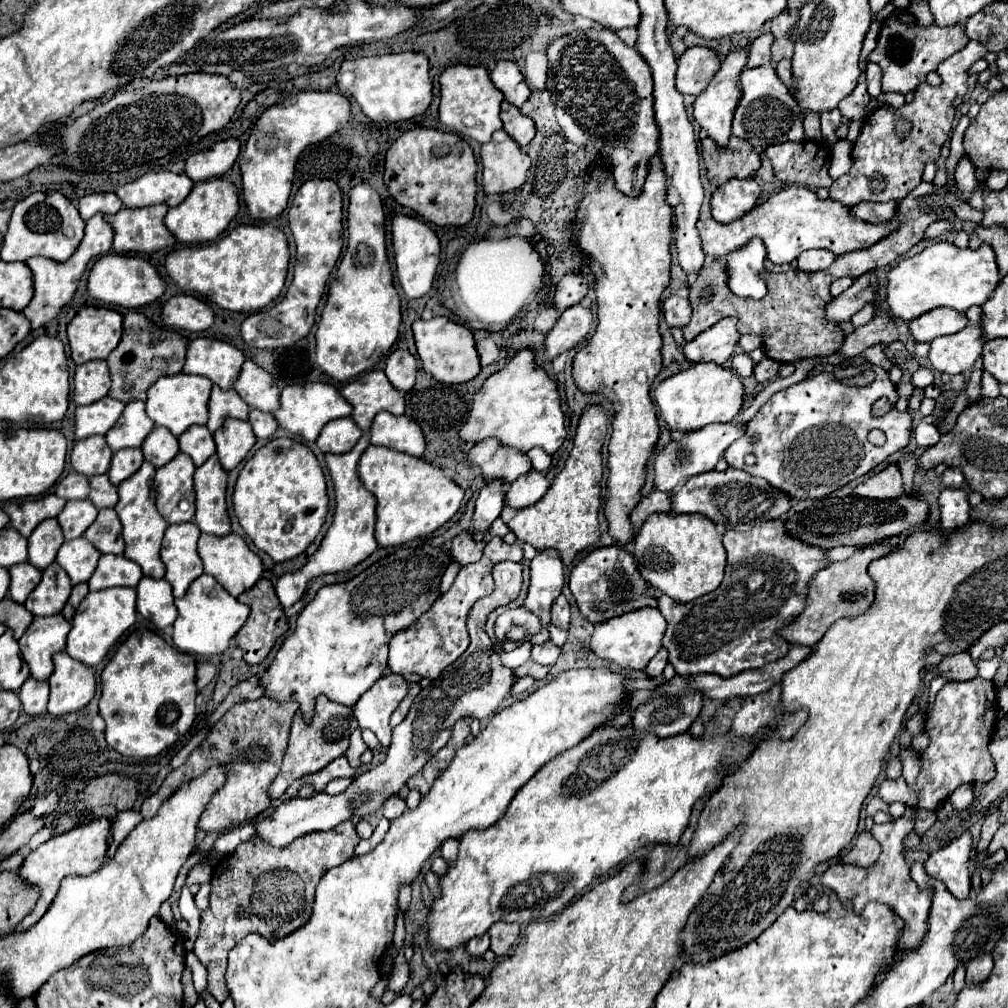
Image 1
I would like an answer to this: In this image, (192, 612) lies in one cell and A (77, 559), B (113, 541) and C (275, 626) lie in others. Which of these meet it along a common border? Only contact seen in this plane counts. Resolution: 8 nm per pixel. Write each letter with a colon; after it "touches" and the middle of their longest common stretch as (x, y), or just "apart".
A: apart
B: apart
C: touches (245, 619)

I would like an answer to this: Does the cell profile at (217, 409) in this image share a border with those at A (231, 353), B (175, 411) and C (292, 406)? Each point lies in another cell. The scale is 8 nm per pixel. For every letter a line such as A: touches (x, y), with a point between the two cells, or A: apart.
A: touches (222, 388)
B: touches (207, 403)
C: apart

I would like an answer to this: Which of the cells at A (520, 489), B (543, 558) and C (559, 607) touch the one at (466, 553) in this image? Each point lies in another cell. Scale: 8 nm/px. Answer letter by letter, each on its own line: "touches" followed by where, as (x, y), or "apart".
A: apart
B: apart
C: apart

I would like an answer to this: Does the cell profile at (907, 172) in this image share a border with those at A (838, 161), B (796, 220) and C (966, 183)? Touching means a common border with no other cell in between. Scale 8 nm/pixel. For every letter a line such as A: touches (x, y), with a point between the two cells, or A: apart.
A: touches (851, 164)
B: touches (840, 202)
C: apart

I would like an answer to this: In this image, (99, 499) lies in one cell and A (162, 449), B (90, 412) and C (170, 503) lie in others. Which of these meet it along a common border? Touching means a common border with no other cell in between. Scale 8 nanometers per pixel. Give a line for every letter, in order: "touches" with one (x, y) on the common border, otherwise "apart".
A: apart
B: apart
C: apart

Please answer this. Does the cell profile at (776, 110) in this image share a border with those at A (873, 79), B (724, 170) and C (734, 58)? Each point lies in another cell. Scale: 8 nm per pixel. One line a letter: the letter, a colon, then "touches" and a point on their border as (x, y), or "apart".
A: apart
B: touches (747, 142)
C: touches (738, 102)

